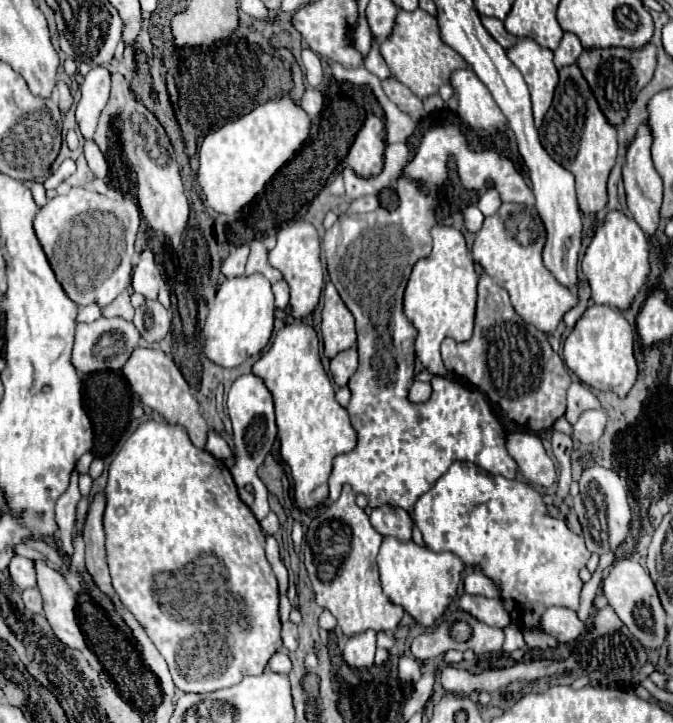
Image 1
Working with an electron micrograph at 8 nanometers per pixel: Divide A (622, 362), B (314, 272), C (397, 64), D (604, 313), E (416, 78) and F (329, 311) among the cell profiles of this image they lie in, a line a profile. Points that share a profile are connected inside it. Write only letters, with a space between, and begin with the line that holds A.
A D
B
C E
F

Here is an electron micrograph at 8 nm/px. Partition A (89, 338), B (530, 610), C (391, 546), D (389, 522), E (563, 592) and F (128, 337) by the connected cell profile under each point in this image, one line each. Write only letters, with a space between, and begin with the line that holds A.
A F
B E
C
D

